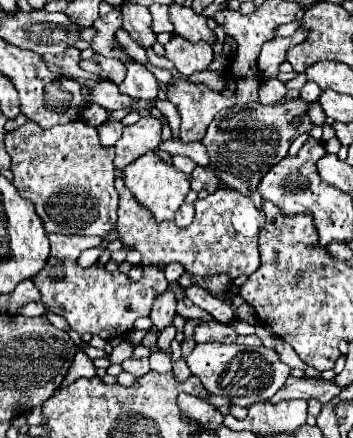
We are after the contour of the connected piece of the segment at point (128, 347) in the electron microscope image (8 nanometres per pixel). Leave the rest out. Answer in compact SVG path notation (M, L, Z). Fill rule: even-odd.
M122 341L120 345L116 345L114 347L114 351L110 353L110 363L122 363L124 359L128 359L130 355L132 355L132 349L134 349L134 345L132 343L128 343L128 341Z

